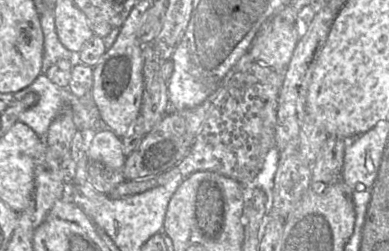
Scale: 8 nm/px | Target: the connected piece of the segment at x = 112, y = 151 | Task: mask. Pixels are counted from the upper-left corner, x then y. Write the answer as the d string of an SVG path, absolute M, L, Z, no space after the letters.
M110 129L96 133L87 154L90 160L111 169L123 169L126 160L122 151L122 139Z

